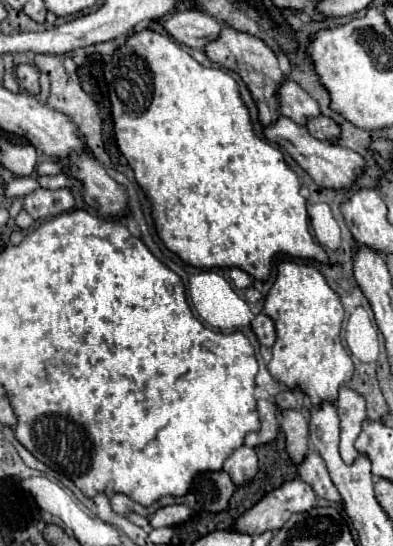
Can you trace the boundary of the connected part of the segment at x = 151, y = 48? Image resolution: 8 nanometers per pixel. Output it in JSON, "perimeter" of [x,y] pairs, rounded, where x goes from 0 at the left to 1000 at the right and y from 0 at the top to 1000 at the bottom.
{"perimeter":[[[356,55],[351,62],[326,66],[285,99],[280,114],[265,117],[265,147],[275,154],[275,172],[285,187],[285,216],[290,216],[290,245],[305,278],[321,286],[326,304],[341,311],[346,333],[361,341],[372,359],[387,370],[387,396],[397,403],[402,429],[427,458],[453,465],[473,484],[499,491],[616,491],[646,513],[677,513],[692,487],[692,469],[733,465],[733,469],[784,469],[784,476],[835,480],[830,458],[794,436],[784,421],[784,392],[779,392],[779,366],[763,359],[763,330],[758,322],[728,304],[723,286],[707,271],[667,256],[636,220],[636,205],[611,179],[606,150],[570,128],[570,125],[524,125],[504,117],[463,84],[453,84],[427,62],[402,62],[392,55]]]}

